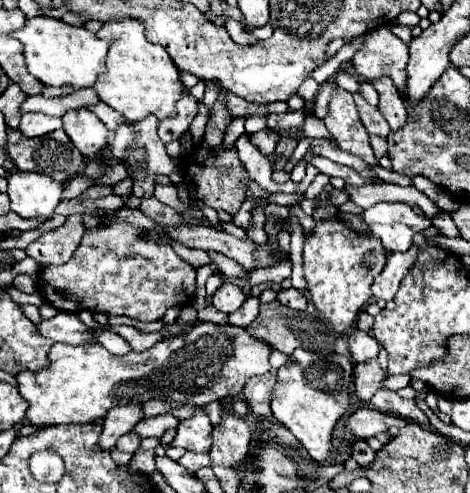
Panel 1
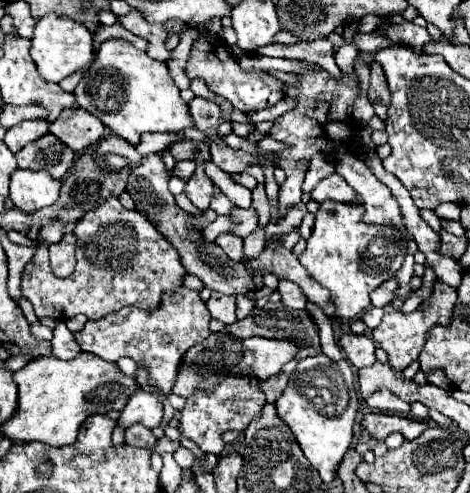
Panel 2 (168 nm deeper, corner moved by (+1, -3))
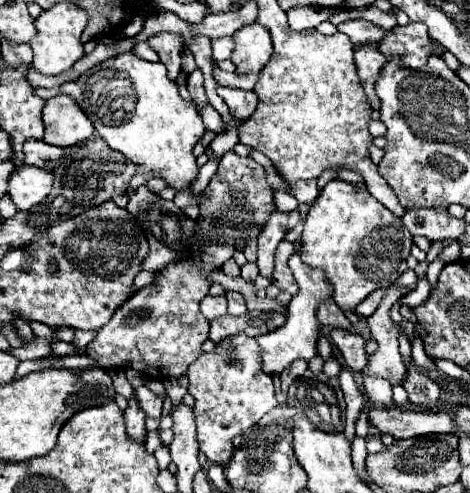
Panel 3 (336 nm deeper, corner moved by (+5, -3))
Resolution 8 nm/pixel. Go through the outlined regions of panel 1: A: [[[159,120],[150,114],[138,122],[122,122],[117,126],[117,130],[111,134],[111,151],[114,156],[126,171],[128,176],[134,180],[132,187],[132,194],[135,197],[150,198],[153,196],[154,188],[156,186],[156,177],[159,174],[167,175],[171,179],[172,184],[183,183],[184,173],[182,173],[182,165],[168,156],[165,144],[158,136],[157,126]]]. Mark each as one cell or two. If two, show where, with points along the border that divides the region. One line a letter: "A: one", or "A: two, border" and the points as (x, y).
A: one

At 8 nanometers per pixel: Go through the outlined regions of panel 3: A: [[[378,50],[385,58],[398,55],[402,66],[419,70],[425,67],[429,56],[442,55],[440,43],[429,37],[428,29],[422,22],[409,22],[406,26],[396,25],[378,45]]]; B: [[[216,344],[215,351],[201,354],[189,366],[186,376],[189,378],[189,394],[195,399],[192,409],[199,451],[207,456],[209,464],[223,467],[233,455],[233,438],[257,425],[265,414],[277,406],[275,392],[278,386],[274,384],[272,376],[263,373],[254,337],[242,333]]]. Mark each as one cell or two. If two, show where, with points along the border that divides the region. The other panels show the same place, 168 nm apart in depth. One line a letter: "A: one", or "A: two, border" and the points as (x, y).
A: one
B: one

